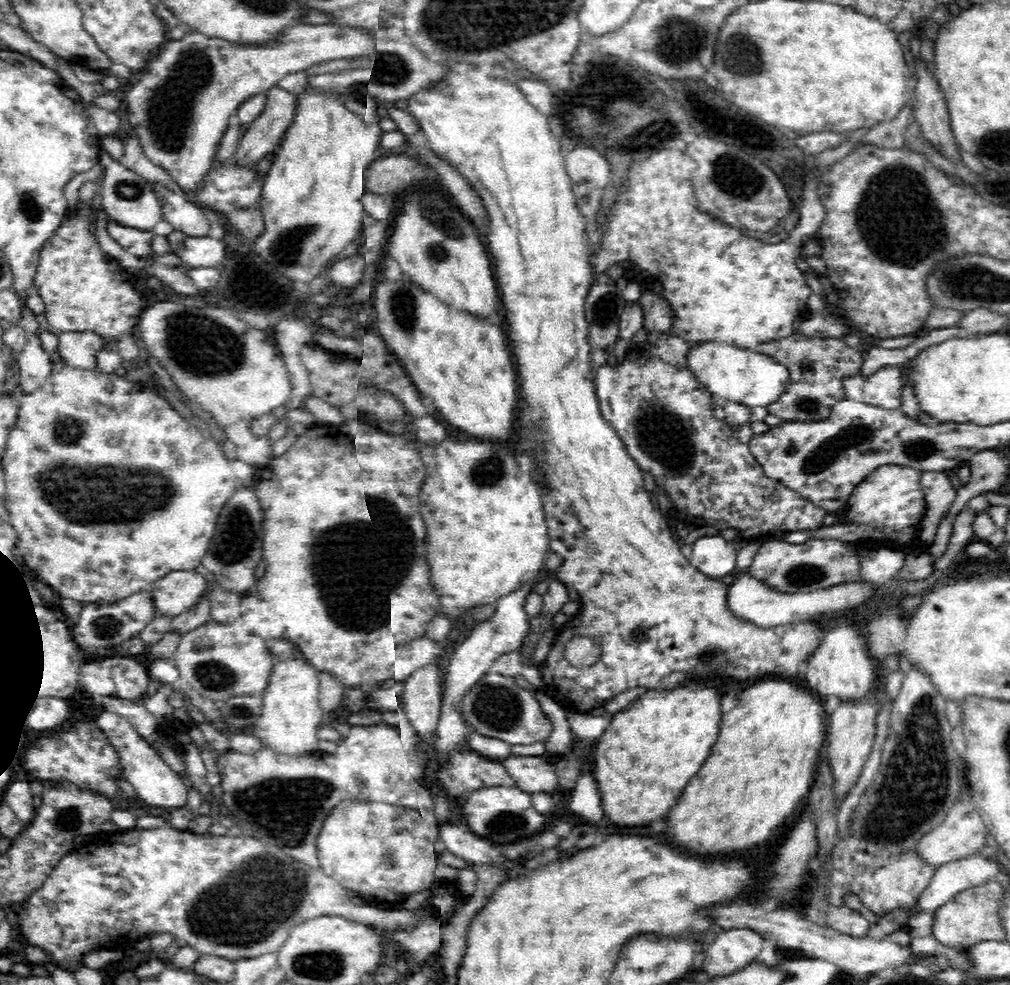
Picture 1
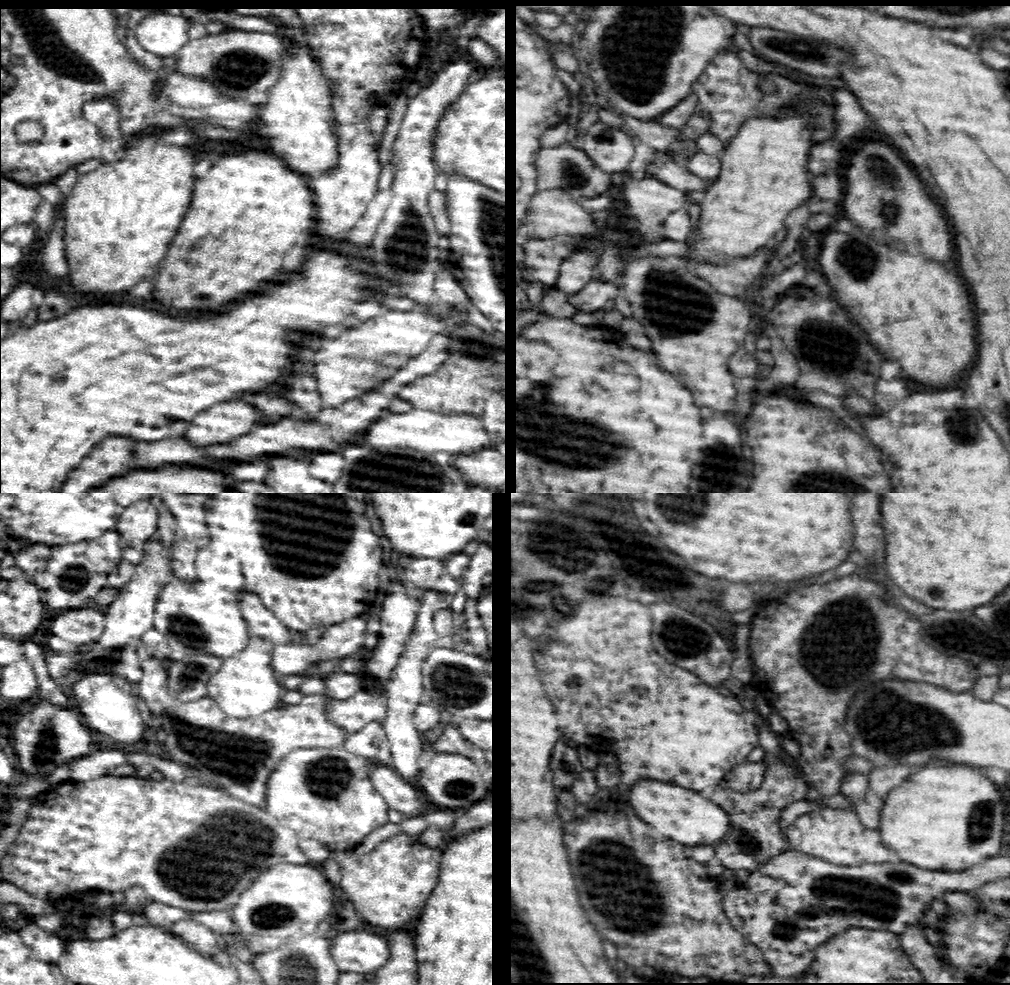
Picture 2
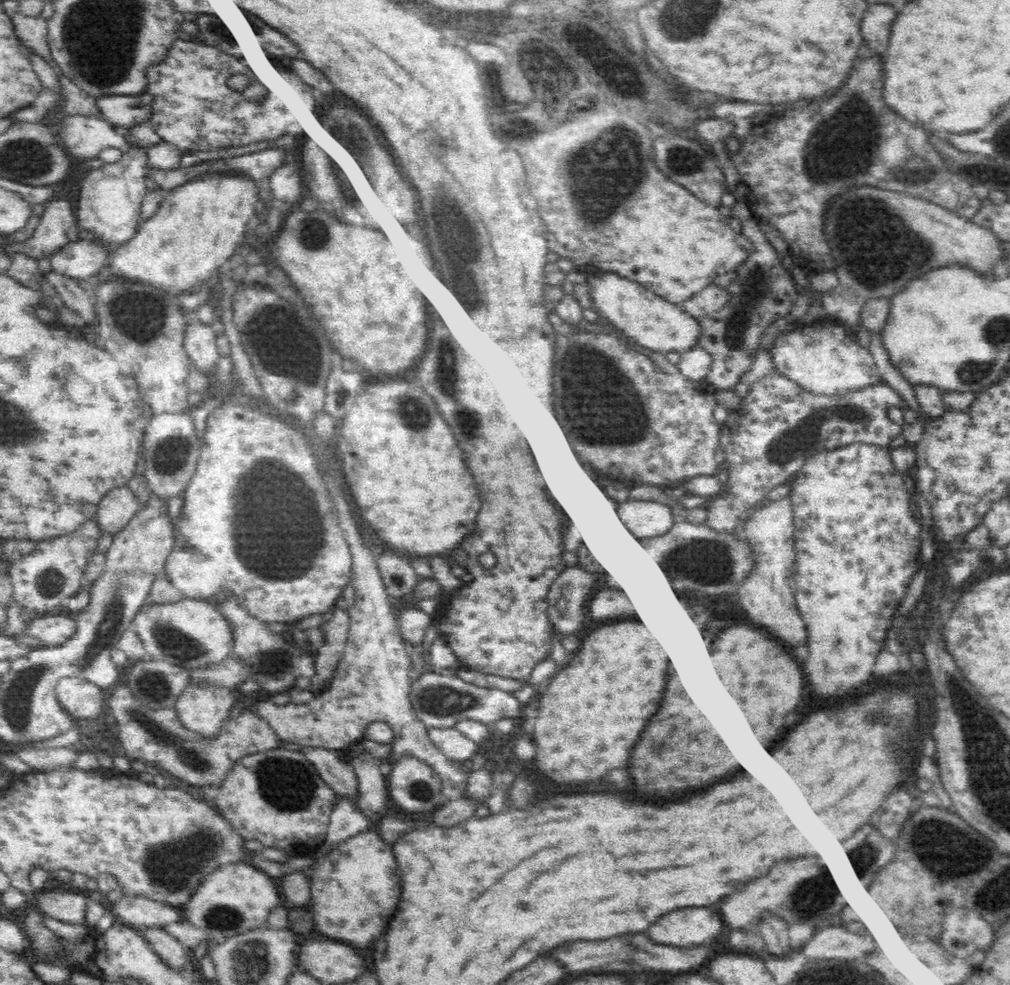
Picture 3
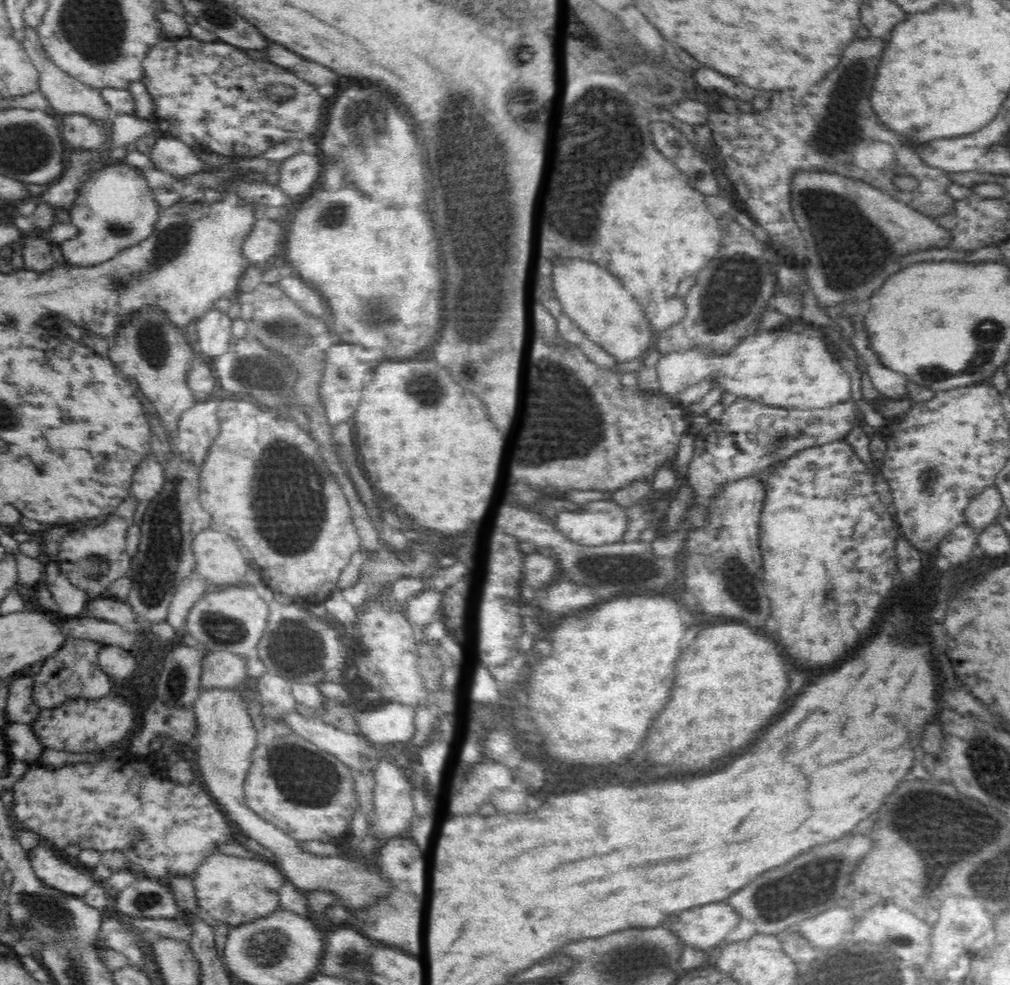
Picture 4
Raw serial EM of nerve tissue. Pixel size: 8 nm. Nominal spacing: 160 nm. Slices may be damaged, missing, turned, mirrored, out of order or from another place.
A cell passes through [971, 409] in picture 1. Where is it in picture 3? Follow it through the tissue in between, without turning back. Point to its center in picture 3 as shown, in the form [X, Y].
[951, 331]

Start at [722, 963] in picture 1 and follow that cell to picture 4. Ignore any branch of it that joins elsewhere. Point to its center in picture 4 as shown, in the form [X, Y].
[707, 927]

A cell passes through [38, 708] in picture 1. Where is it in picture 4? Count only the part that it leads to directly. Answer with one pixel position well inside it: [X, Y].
[18, 707]

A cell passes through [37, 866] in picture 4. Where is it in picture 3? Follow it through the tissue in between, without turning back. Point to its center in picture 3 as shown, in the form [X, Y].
[61, 904]

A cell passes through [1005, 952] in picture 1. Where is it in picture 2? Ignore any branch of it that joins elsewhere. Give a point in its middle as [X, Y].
[458, 436]

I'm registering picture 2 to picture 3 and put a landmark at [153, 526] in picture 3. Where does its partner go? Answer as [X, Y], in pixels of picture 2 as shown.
[178, 523]

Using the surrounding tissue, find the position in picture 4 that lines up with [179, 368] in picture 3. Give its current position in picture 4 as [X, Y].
[190, 366]

